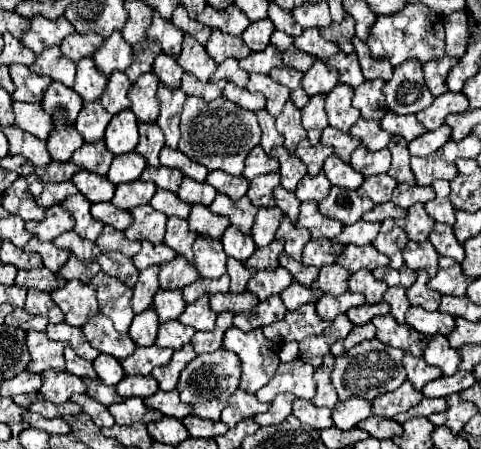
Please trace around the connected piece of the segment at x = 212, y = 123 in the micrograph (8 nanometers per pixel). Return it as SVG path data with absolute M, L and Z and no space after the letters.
M187 97L181 113L179 151L185 153L191 161L205 165L209 171L221 169L229 175L241 175L245 157L255 145L259 145L259 139L261 129L253 113L241 109L239 105L233 105L225 97L211 103L205 103L197 97Z

